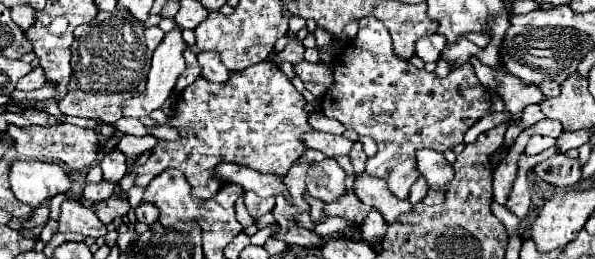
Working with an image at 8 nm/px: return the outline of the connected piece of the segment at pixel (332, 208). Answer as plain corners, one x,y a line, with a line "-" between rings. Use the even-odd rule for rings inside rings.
348,191
348,193
346,193
344,197
340,197
338,201
326,205
324,211
326,211
328,215
338,215
338,217
344,217
344,219
360,225
360,223
364,221
364,217
372,211
372,207
360,203
360,199
354,195
354,191

